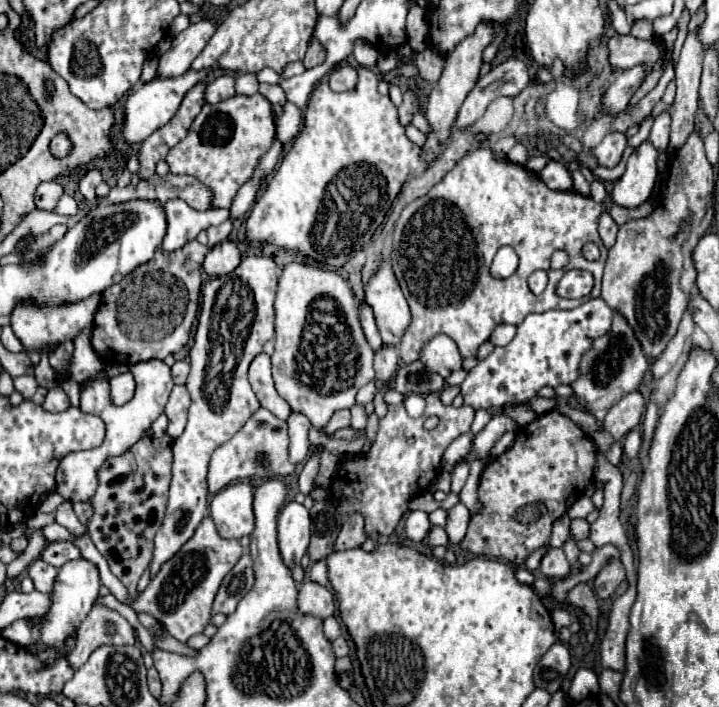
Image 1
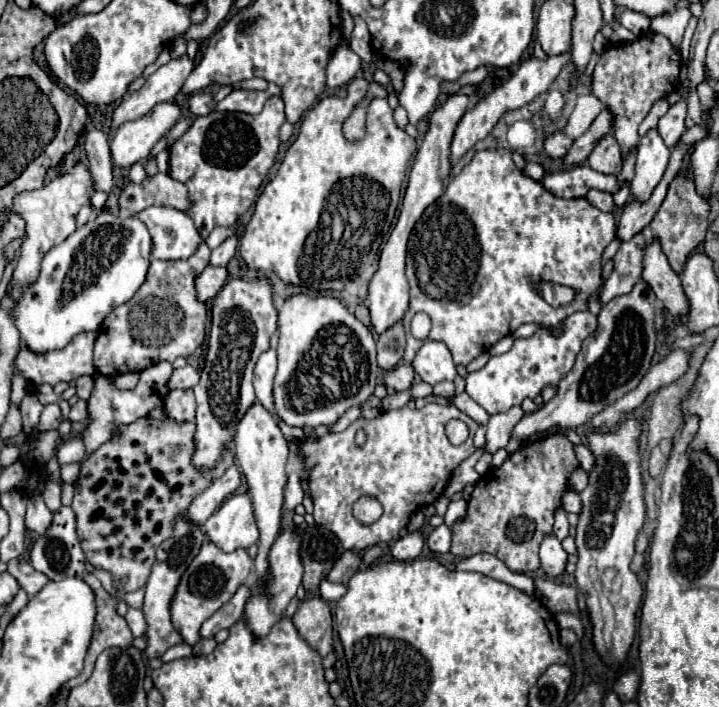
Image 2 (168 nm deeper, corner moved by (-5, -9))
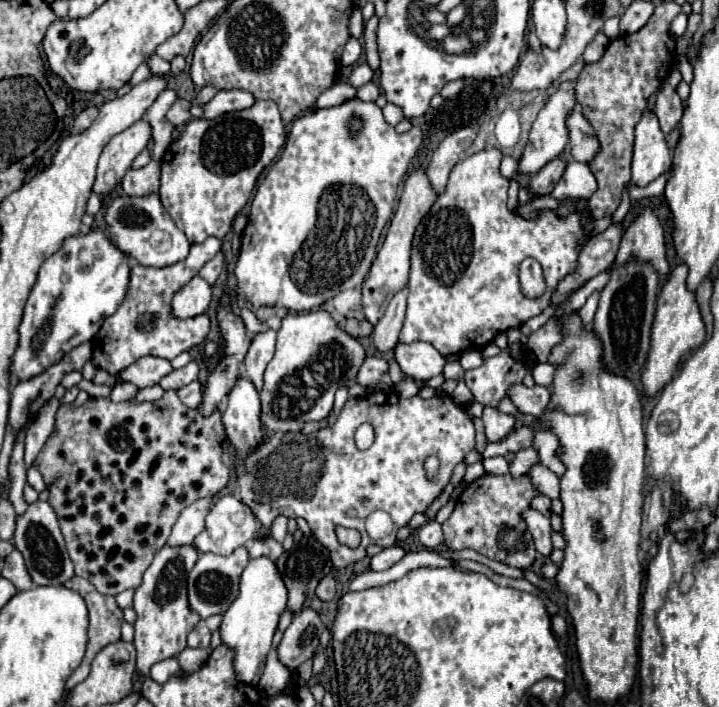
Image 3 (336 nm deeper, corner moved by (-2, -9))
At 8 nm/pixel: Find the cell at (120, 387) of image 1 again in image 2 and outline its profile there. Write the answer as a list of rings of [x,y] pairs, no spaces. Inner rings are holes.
[[[129,372],[129,374],[123,374],[123,376],[117,376],[115,378],[115,386],[119,390],[131,390],[137,386],[137,380],[139,380],[139,374],[137,372]]]

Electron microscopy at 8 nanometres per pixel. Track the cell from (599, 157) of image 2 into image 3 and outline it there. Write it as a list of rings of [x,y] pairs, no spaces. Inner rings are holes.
[[[576,106],[570,112],[566,128],[568,128],[568,148],[570,148],[570,154],[574,156],[574,160],[590,162],[594,158],[594,154],[600,150],[600,144],[594,136],[592,126],[584,118],[580,106]]]

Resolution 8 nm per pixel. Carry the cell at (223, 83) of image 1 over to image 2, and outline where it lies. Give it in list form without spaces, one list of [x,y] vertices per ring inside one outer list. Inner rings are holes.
[[[193,94],[189,98],[189,110],[195,116],[207,116],[217,108],[217,102],[213,100],[213,94]]]

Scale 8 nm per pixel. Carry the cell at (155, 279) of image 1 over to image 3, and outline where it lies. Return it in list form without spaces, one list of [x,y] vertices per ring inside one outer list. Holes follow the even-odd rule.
[[[208,238],[200,244],[192,244],[188,258],[172,266],[146,268],[140,264],[132,264],[126,298],[122,300],[118,310],[104,320],[98,336],[94,336],[92,340],[94,366],[100,366],[102,370],[114,376],[142,356],[160,356],[166,360],[174,360],[180,352],[198,346],[208,336],[208,316],[202,314],[188,320],[172,318],[170,300],[184,284],[188,284],[200,272],[200,268],[208,260],[212,260],[220,252],[220,248],[222,242],[218,238]]]

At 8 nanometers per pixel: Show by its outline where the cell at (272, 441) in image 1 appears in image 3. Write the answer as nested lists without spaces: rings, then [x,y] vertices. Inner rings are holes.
[[[212,498],[196,500],[192,506],[184,508],[178,516],[178,522],[172,526],[172,534],[168,538],[168,546],[186,546],[192,544],[196,534],[204,530],[204,518],[212,506]]]

